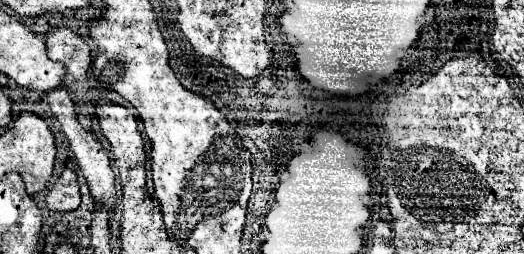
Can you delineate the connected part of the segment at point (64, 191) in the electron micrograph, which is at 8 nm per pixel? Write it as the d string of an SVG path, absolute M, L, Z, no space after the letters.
M64 170L60 174L52 190L46 194L46 204L56 212L70 212L80 206L80 188L72 170Z

